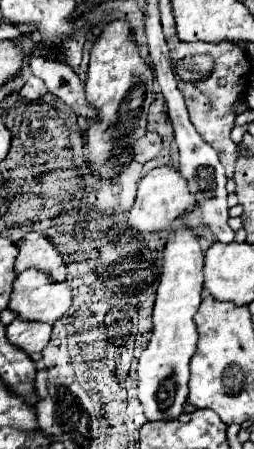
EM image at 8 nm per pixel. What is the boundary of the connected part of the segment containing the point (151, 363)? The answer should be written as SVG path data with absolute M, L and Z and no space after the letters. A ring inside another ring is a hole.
M177 226L169 234L169 242L163 250L163 276L157 290L155 310L153 310L153 336L149 346L139 358L139 392L137 398L145 408L149 420L163 420L165 416L177 418L183 412L189 394L189 360L195 354L197 326L193 316L201 304L203 292L203 252L199 238Z

